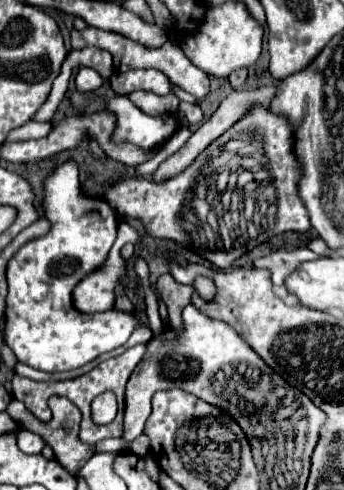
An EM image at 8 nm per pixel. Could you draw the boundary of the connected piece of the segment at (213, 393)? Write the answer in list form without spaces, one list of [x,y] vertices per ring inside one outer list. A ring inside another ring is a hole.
[[[191,303],[182,311],[182,319],[185,321],[184,331],[177,333],[170,327],[164,329],[159,335],[164,343],[162,346],[159,336],[151,339],[142,360],[129,377],[125,391],[125,427],[121,439],[129,445],[141,435],[134,430],[144,429],[151,413],[151,397],[155,391],[181,387],[207,403],[223,405],[225,413],[231,413],[247,433],[247,439],[253,447],[255,465],[267,465],[267,453],[263,453],[263,437],[255,435],[255,421],[241,413],[241,407],[247,407],[243,405],[243,393],[247,393],[251,385],[259,385],[259,381],[271,381],[271,385],[279,385],[279,389],[291,389],[289,383],[279,373],[275,373],[229,323],[199,313],[199,309],[195,309]]]

